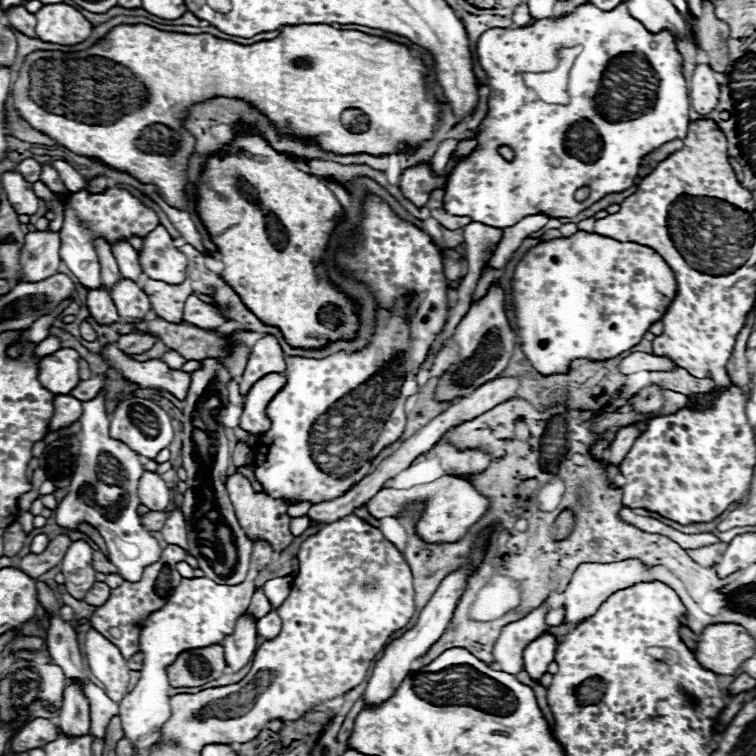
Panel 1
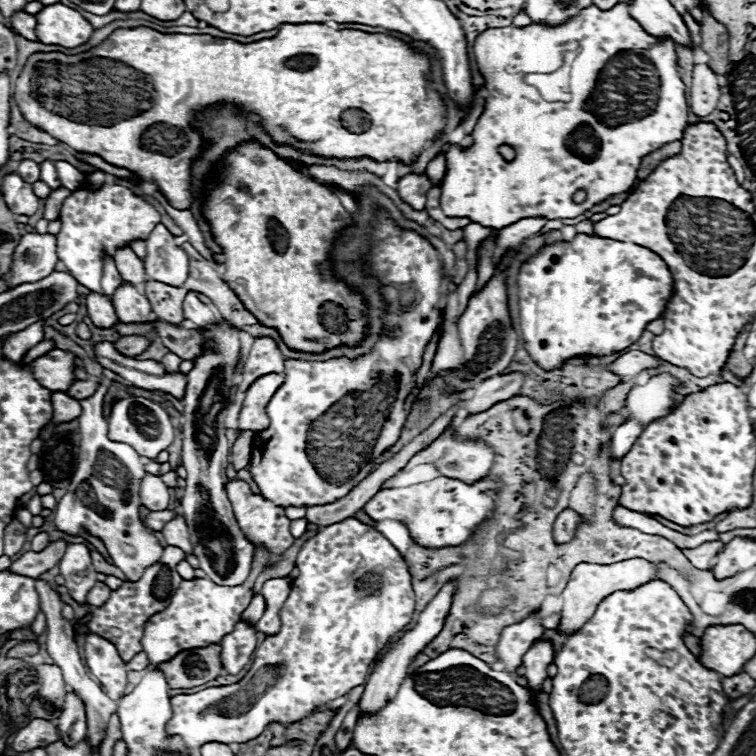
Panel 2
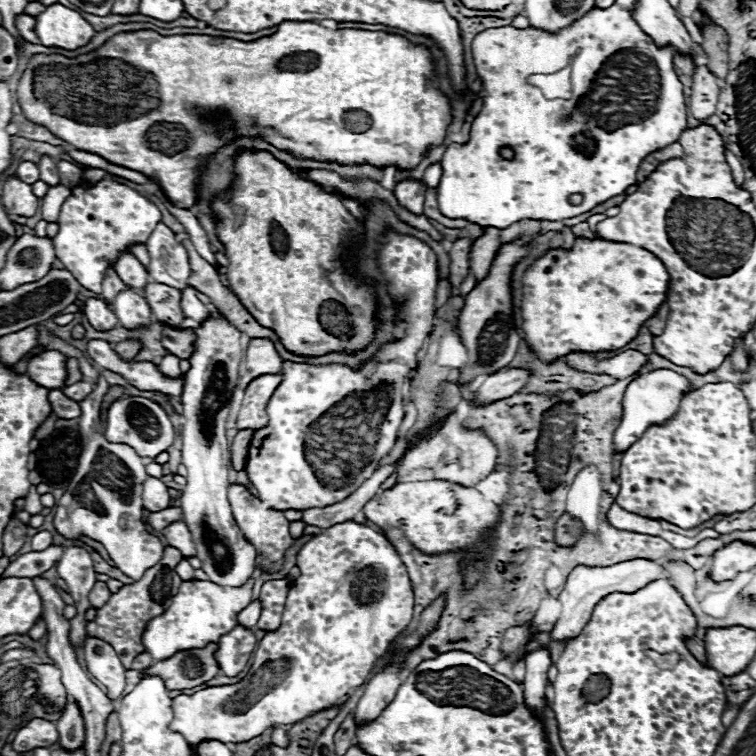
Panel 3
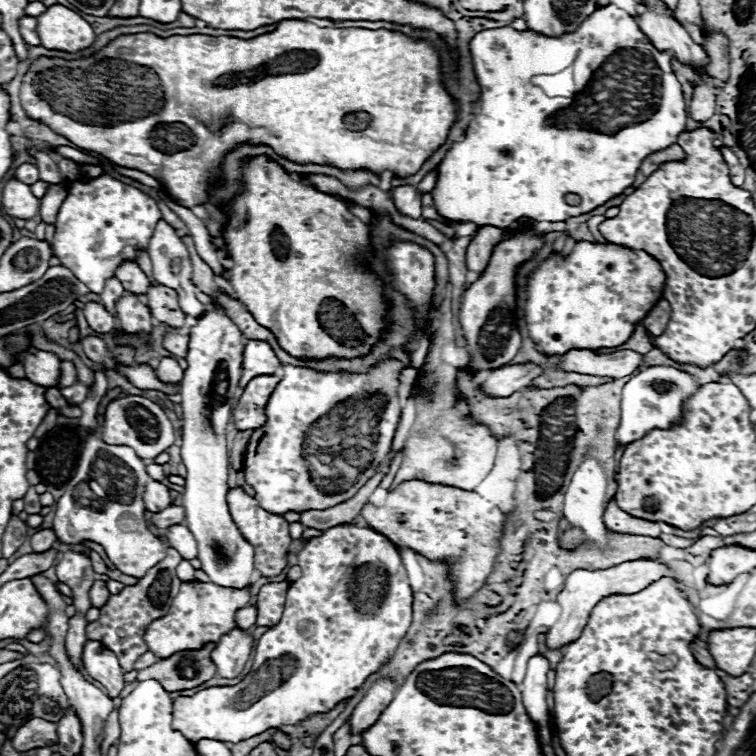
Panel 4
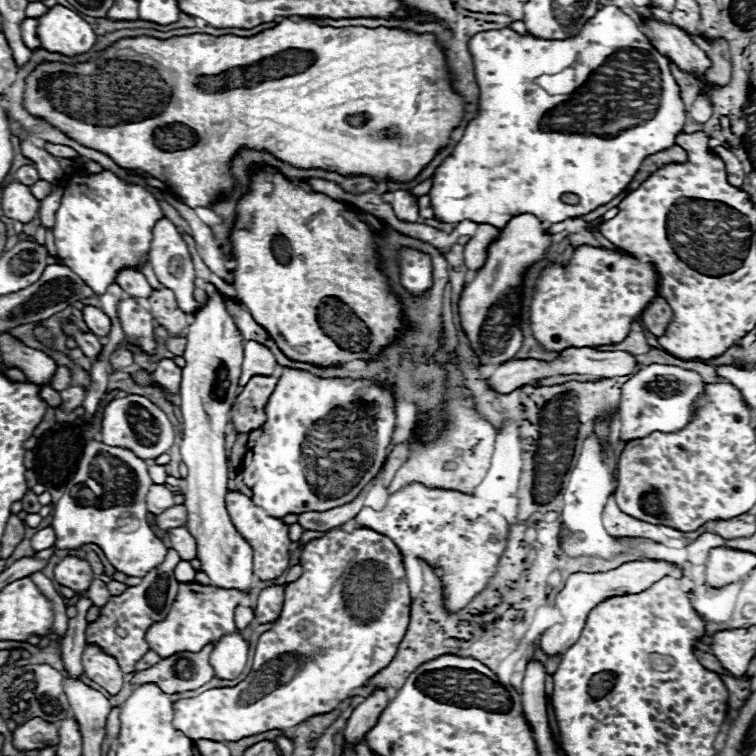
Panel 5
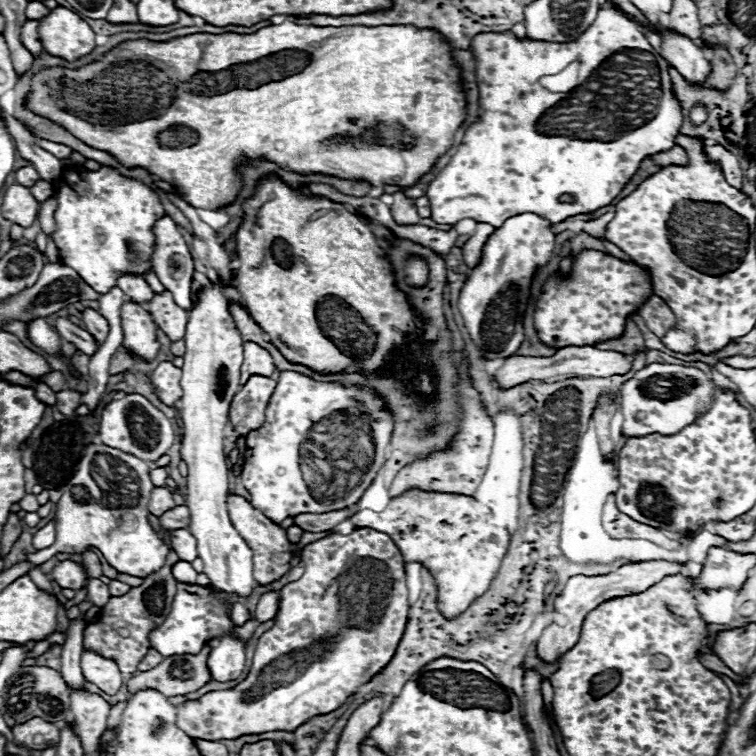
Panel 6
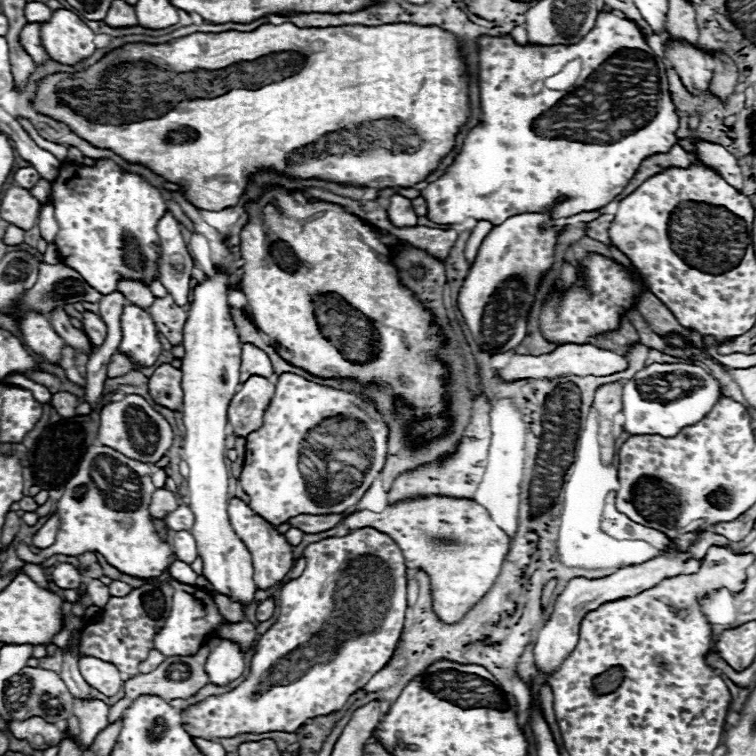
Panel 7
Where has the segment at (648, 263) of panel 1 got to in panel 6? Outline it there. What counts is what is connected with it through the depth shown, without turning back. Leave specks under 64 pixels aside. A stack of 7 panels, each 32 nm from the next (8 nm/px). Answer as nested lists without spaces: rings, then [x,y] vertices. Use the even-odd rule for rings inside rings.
[[[584,250],[574,260],[572,280],[552,276],[546,282],[544,294],[536,302],[534,314],[538,336],[554,348],[570,344],[582,346],[616,338],[622,334],[626,318],[636,312],[650,294],[650,276],[640,266],[634,262],[622,262],[596,250]]]

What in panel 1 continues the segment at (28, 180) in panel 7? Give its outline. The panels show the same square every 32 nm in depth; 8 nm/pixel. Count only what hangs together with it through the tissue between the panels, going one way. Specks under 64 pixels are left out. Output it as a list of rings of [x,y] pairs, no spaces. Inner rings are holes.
[[[26,158],[26,160],[22,160],[22,162],[18,164],[16,170],[22,172],[22,176],[26,176],[26,180],[38,182],[38,180],[40,180],[40,172],[42,172],[42,164],[36,162],[36,160],[32,160],[32,158]]]

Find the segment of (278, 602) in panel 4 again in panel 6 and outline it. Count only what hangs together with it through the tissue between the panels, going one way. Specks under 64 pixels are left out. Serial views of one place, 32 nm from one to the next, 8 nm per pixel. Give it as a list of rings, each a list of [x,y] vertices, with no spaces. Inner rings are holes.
[[[268,592],[260,598],[258,602],[258,610],[256,610],[256,620],[258,622],[266,622],[270,618],[274,618],[278,612],[278,594],[276,592]]]

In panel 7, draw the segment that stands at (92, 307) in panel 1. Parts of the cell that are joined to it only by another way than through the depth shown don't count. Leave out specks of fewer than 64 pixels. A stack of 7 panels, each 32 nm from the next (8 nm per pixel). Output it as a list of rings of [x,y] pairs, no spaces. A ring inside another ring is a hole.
[[[84,312],[82,316],[84,316],[84,318],[82,318],[84,332],[86,332],[86,336],[88,336],[90,342],[92,342],[92,348],[96,350],[96,348],[102,346],[104,338],[106,338],[106,324],[100,320],[98,314],[92,314],[92,312]]]

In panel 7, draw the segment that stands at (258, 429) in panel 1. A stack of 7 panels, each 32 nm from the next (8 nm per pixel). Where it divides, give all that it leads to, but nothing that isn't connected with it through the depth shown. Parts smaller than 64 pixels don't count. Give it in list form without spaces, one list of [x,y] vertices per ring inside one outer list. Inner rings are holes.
[[[252,376],[242,384],[242,390],[236,392],[232,402],[228,404],[228,424],[232,426],[236,436],[246,438],[250,432],[256,432],[262,426],[262,418],[264,418],[264,412],[270,404],[272,396],[274,396],[274,384],[268,378]]]

